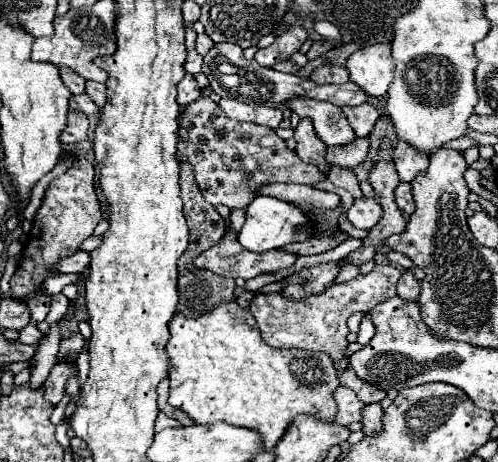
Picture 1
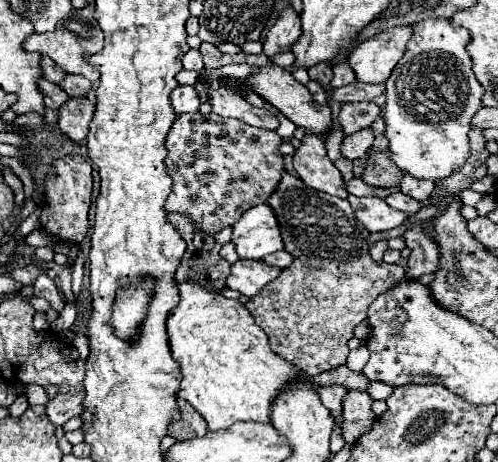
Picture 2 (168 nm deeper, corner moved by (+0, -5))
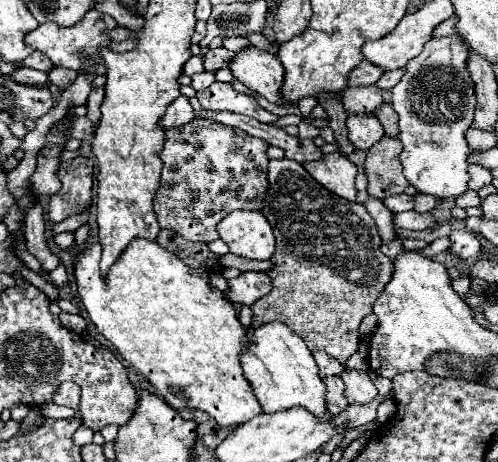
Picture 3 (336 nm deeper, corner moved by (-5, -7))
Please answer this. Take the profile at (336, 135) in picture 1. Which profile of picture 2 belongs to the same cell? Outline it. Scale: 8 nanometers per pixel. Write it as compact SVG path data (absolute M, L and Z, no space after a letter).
M263 67L257 75L249 75L247 81L255 87L257 95L267 99L275 109L279 109L295 125L299 125L299 127L315 133L315 135L323 135L323 133L327 133L327 129L331 129L331 107L319 105L313 99L313 95L309 93L309 89L295 81L291 71L287 71L283 67Z

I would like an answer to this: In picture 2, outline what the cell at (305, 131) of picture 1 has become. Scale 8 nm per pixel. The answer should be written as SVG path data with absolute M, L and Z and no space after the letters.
M305 135L301 147L293 155L293 167L307 187L345 199L349 193L339 169L329 161L323 137Z

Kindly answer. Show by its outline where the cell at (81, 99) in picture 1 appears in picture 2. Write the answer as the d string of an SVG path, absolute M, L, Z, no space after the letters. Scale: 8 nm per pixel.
M41 79L39 89L43 89L45 107L47 107L47 109L57 111L57 109L61 109L61 107L69 101L69 95L67 95L61 87L57 87L55 83L51 83L51 81L47 81L47 79Z

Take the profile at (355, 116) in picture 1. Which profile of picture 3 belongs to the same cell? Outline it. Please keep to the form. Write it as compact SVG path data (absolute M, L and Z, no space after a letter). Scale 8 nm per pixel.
M376 85L354 87L342 93L342 103L348 113L374 113L382 101L382 91Z

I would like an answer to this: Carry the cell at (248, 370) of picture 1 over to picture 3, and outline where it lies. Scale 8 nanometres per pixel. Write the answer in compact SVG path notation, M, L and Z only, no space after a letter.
M134 239L124 249L120 259L108 269L108 275L102 277L98 269L100 253L100 243L92 243L76 255L74 275L78 283L78 295L98 333L104 335L118 349L118 353L158 389L160 397L176 411L184 407L206 411L222 427L242 425L260 415L262 407L254 397L250 383L242 375L238 361L246 329L240 325L234 305L228 303L222 291L210 283L208 273L190 269L184 261L168 253L168 249L160 247L156 241Z

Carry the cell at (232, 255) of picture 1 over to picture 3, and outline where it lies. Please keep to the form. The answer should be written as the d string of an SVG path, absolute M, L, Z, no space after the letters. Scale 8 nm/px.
M242 273L236 279L228 281L228 295L226 299L234 305L252 305L254 301L258 301L260 297L268 295L272 287L272 281L266 273Z

